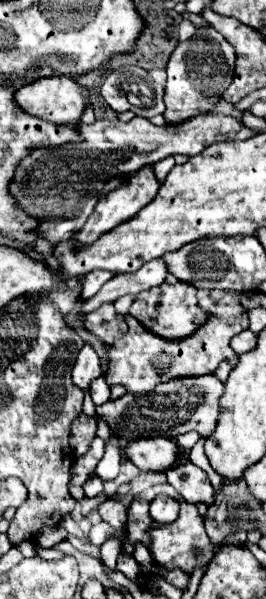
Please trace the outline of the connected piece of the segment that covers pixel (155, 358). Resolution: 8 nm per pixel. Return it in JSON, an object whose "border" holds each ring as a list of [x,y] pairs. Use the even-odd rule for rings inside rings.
{"border":[[[208,296],[198,300],[198,306],[208,312],[208,320],[194,330],[190,336],[184,338],[162,338],[126,314],[128,332],[114,342],[110,350],[110,368],[106,374],[106,382],[110,386],[124,386],[130,394],[136,394],[140,386],[146,386],[146,372],[160,374],[160,382],[172,380],[174,374],[188,374],[188,376],[204,376],[212,374],[222,360],[230,360],[236,366],[236,352],[230,348],[232,336],[240,334],[240,330],[248,328],[248,314],[238,300],[234,302],[214,302]]]}

